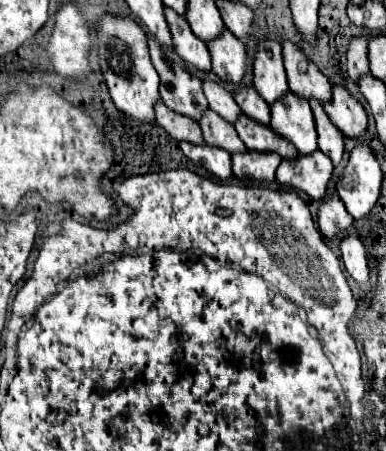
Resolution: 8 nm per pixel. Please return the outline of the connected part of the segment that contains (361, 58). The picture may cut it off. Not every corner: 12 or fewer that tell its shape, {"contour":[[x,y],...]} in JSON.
{"contour":[[355,36],[345,52],[347,74],[369,72],[367,38]]}

